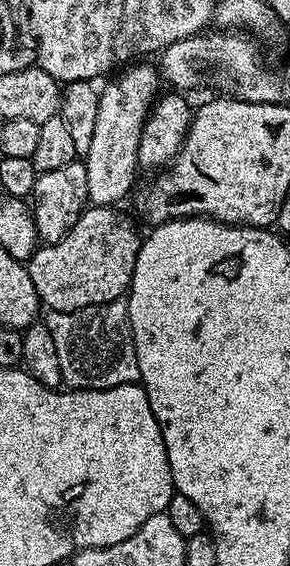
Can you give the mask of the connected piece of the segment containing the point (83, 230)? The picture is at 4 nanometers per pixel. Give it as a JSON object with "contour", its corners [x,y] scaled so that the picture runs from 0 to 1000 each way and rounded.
{"contour":[[[362,364],[290,369],[210,426],[131,436],[97,458],[110,500],[169,548],[245,551],[286,542],[352,541],[441,514],[459,496],[486,417],[393,375],[386,366]]]}

